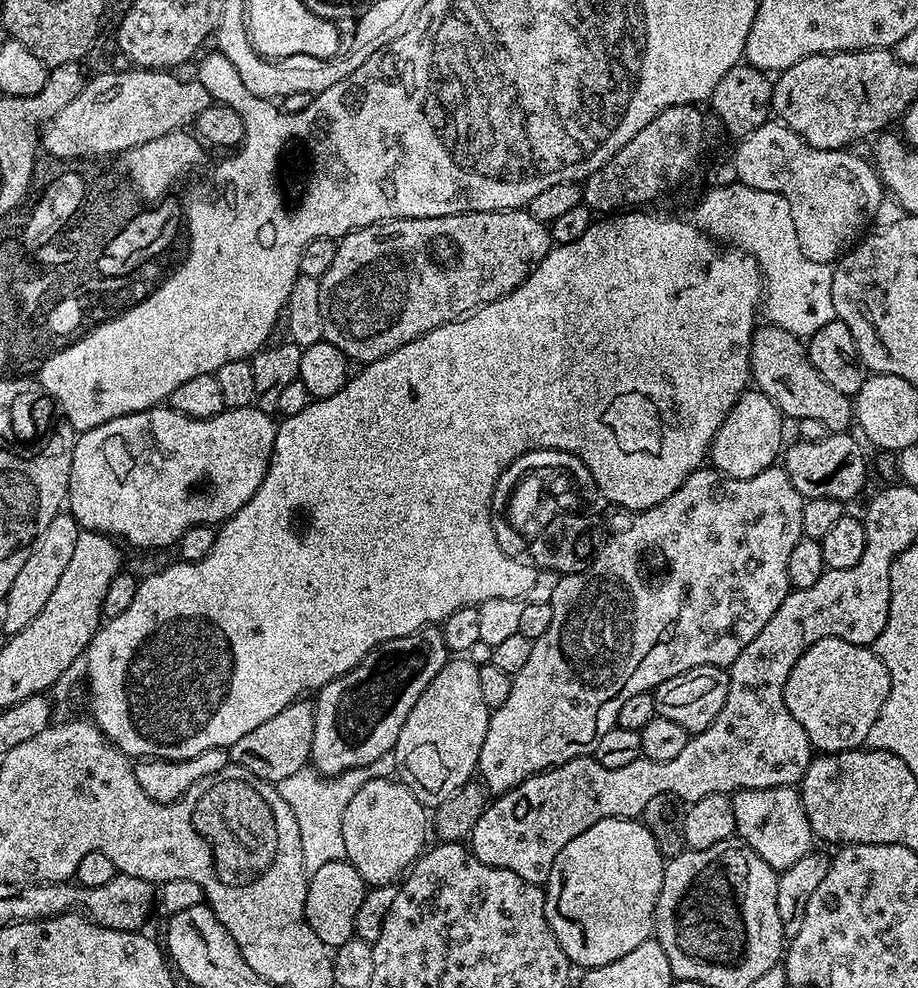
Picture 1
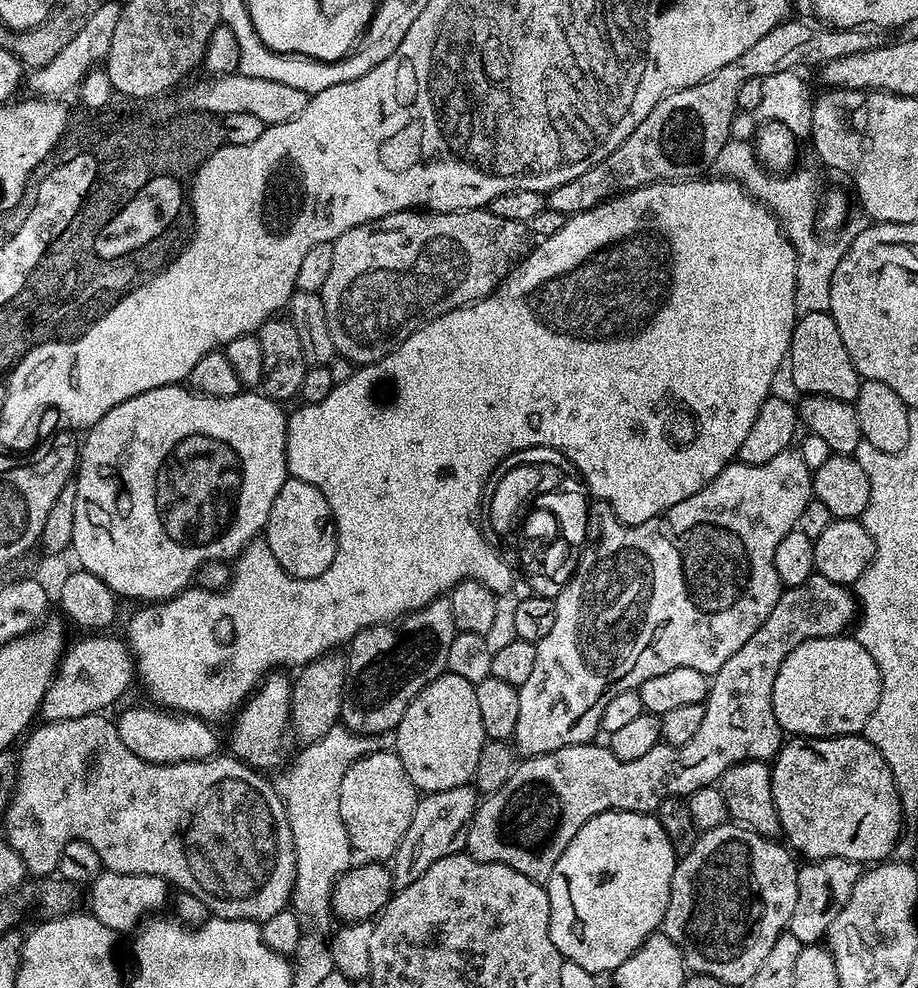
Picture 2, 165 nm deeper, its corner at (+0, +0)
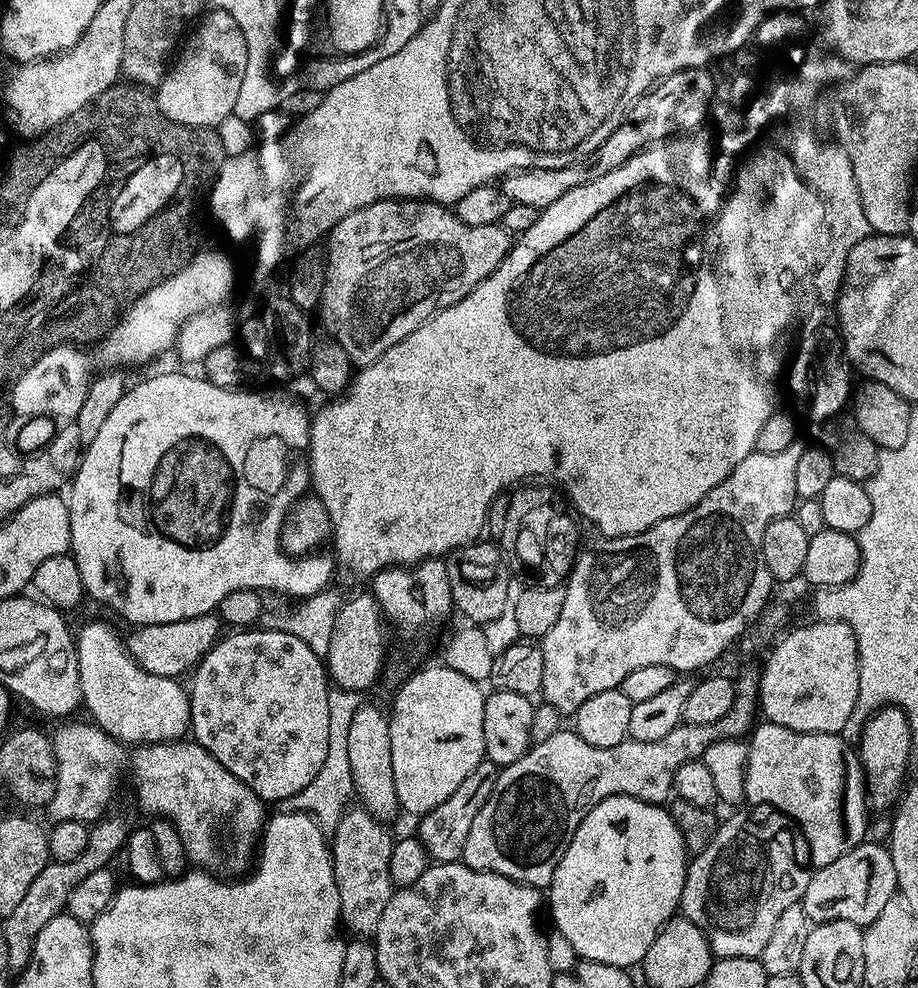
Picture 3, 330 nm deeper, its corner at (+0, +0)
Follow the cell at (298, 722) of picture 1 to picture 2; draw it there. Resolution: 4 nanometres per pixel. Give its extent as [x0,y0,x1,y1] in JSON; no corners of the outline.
[290,650,348,745]

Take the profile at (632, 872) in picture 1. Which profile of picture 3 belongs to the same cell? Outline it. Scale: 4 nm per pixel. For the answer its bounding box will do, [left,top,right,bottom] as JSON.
[546,796,690,969]

